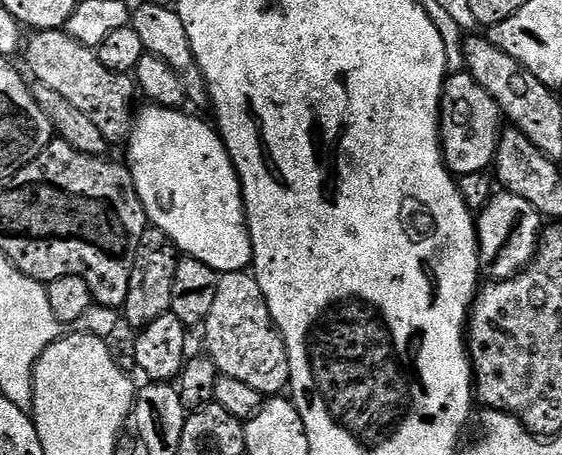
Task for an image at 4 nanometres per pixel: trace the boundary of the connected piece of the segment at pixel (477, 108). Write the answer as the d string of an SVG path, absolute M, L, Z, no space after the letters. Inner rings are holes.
M467 70L459 71L453 71L445 79L440 99L440 145L448 171L457 178L488 172L493 167L502 131L502 113L498 102L494 102L494 98Z

